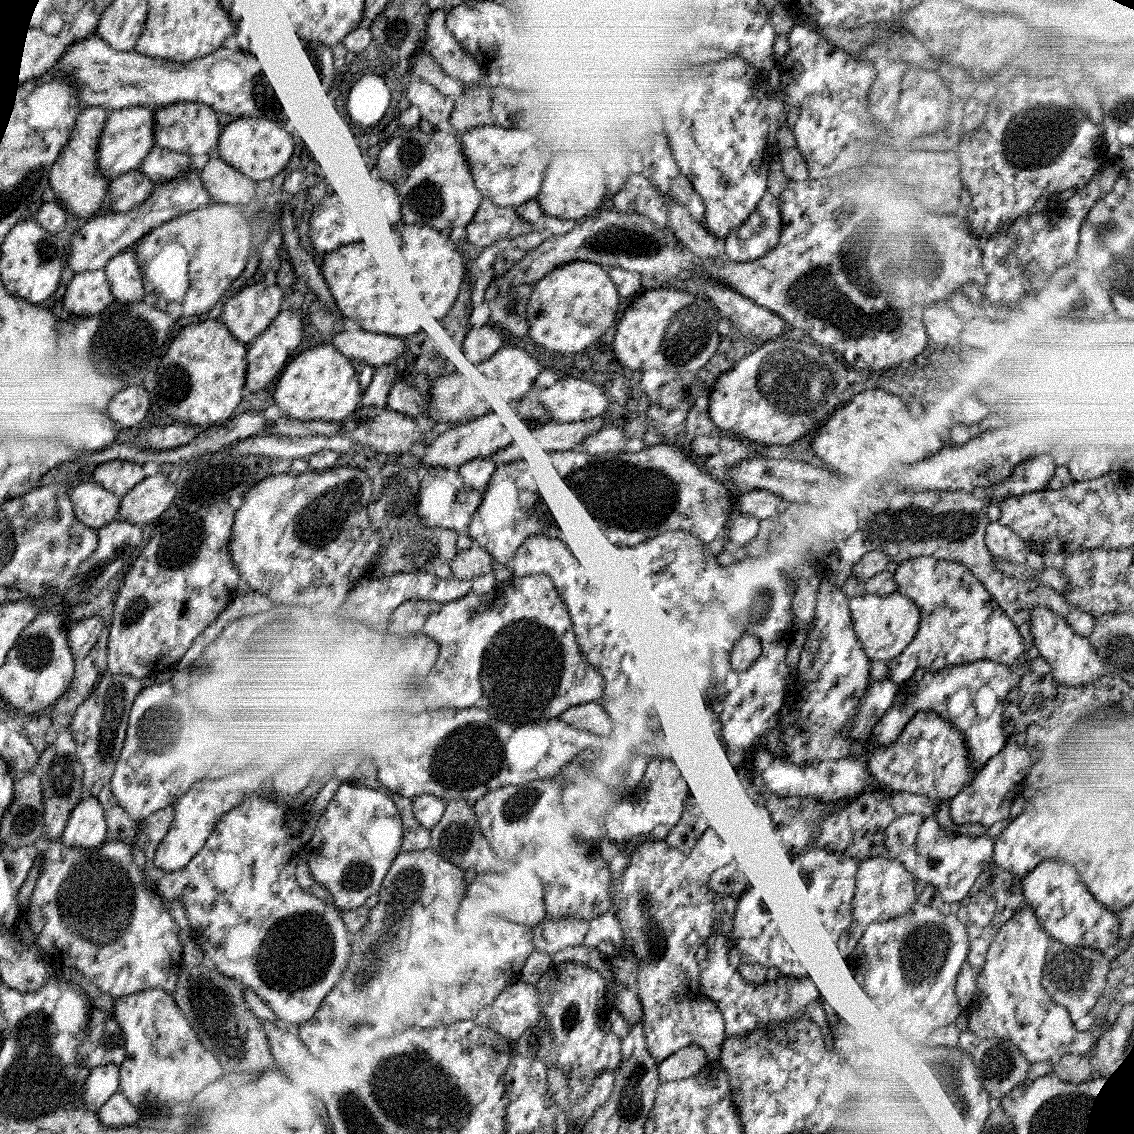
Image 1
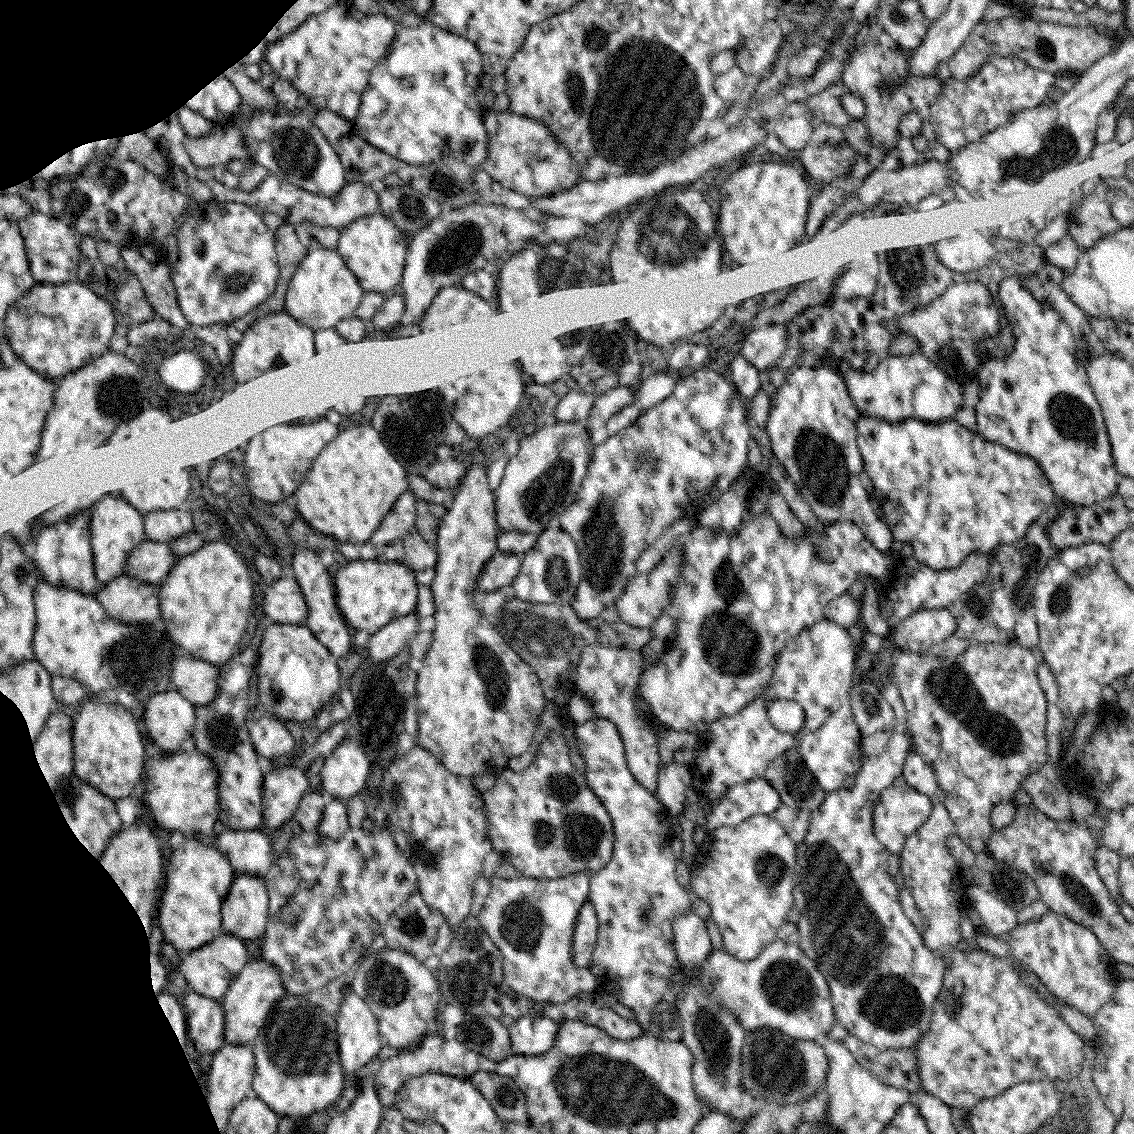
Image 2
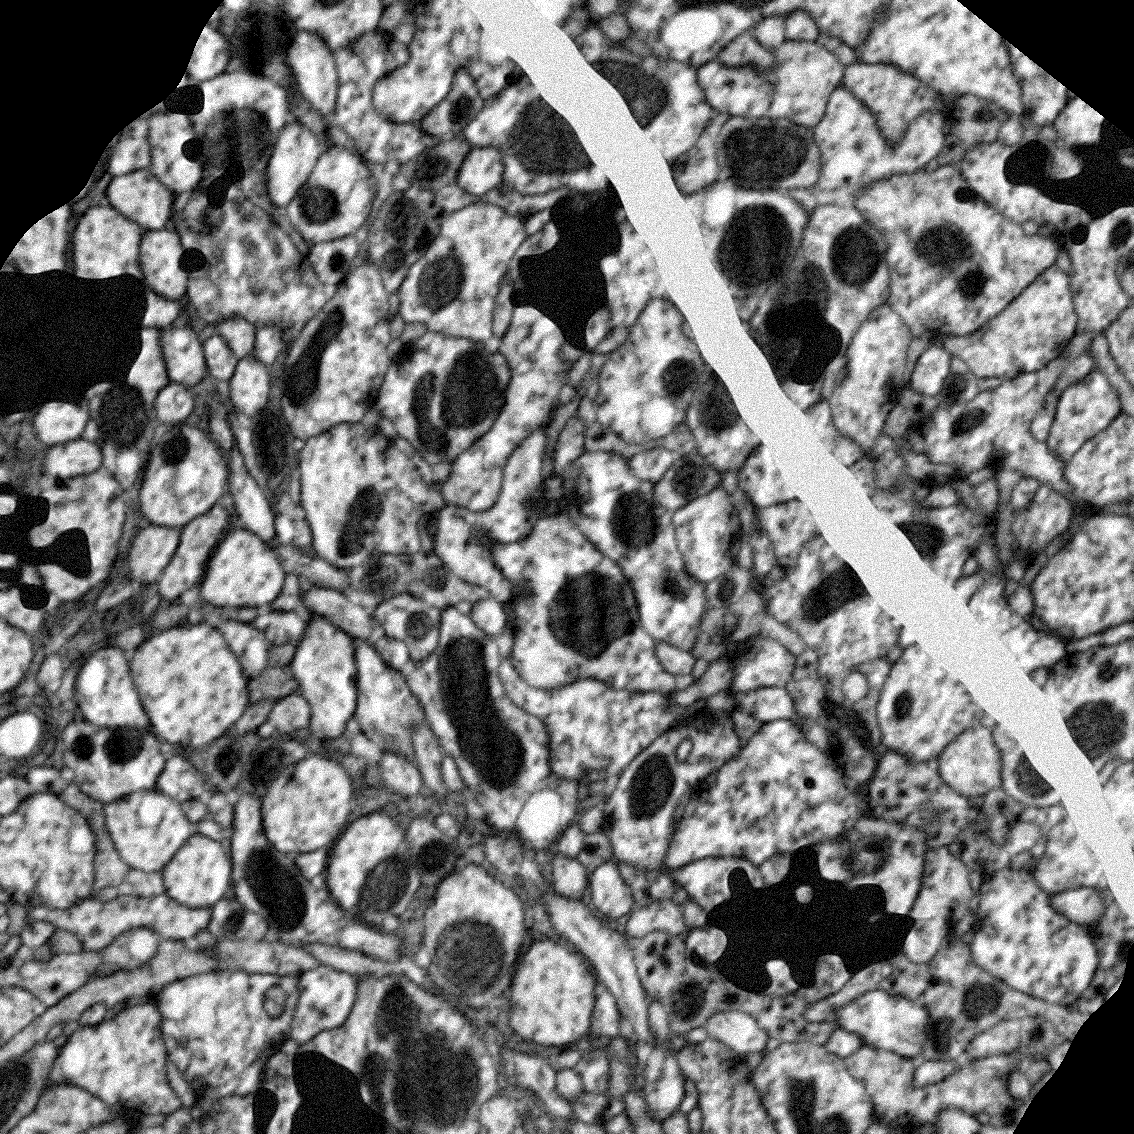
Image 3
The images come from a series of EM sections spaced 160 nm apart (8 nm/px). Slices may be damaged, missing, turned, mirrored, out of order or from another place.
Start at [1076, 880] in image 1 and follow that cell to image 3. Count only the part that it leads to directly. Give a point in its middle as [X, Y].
[1081, 906]

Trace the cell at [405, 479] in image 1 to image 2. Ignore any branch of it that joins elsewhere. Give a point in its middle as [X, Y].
[549, 638]

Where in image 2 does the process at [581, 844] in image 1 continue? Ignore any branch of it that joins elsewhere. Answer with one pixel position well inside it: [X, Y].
[917, 773]

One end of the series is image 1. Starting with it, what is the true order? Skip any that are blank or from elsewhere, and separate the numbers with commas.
1, 3, 2

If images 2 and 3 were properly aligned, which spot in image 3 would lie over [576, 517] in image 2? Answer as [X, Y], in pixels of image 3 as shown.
[436, 685]

